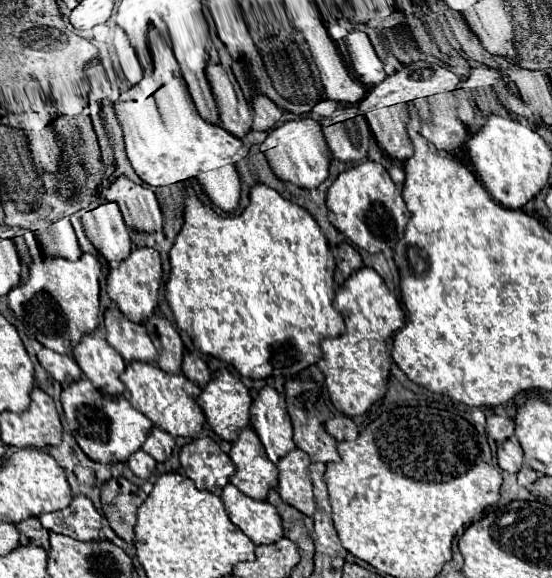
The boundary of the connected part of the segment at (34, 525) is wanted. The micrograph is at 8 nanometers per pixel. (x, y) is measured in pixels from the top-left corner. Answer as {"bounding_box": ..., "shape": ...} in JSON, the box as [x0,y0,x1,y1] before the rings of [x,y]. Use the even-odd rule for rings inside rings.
{"bounding_box":[17,517,49,549],"shape":[[[31,517],[31,519],[25,519],[21,523],[17,523],[17,529],[19,529],[19,543],[21,545],[37,545],[41,549],[49,549],[49,531],[39,523],[37,517]]]}

